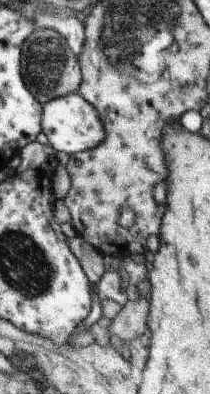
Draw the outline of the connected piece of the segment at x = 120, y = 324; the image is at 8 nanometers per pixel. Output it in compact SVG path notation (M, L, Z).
M140 296L138 301L127 300L122 311L113 318L110 334L126 341L147 335L146 325L149 299Z

